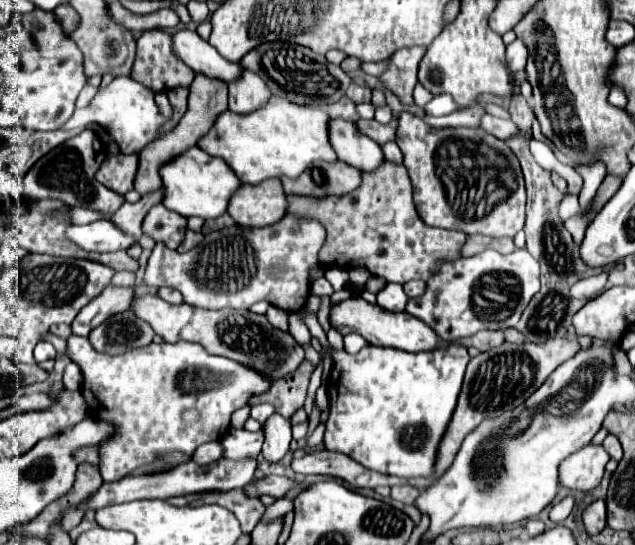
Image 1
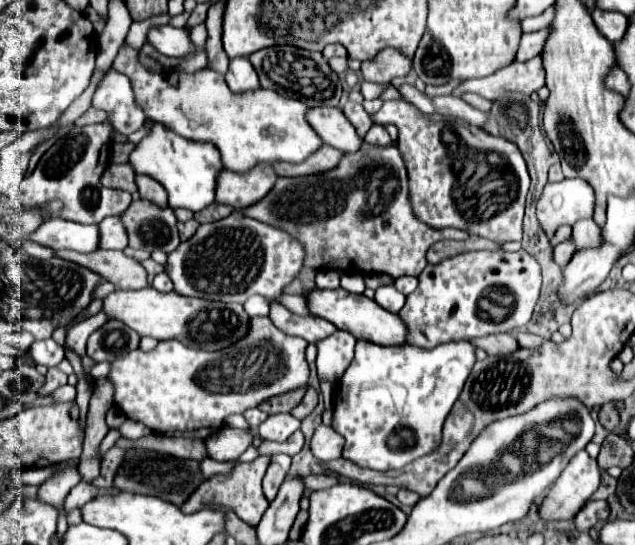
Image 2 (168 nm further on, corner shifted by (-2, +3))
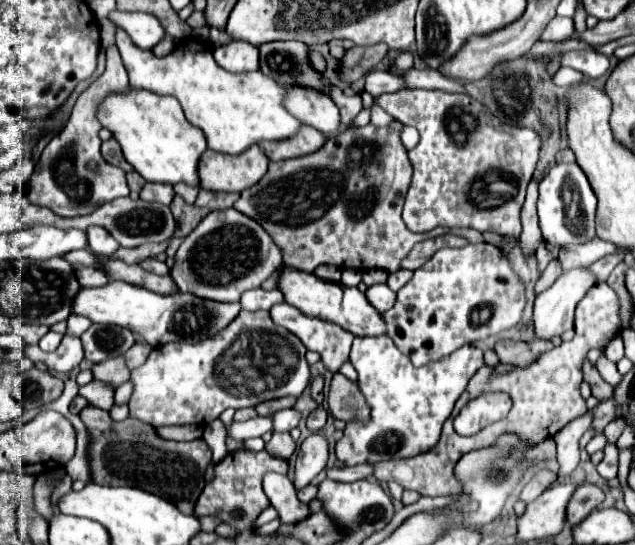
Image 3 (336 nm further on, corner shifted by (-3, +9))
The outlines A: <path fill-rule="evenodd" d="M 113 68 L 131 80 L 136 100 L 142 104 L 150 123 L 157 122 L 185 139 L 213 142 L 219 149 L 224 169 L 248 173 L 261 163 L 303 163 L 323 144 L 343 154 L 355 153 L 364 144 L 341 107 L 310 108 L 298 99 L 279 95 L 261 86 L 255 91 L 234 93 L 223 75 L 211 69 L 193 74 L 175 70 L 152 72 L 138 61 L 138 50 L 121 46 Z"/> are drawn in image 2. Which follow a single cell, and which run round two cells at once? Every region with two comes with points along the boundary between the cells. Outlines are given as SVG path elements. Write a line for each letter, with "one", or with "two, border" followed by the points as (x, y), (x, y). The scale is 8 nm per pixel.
A: two, border (309, 107), (306, 111), (306, 121), (317, 132), (324, 143)

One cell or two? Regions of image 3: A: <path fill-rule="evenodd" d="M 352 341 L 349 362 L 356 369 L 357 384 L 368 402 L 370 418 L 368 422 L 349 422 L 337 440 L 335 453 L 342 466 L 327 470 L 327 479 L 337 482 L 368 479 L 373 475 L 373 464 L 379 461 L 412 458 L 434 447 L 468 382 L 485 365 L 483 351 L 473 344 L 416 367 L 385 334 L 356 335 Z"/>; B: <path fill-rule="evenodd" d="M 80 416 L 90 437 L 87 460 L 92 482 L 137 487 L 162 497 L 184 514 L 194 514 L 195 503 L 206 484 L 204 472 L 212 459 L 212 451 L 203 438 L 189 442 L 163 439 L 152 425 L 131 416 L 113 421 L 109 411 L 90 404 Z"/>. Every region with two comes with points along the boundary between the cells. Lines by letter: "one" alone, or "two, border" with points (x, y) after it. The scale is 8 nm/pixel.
A: two, border (372, 464), (363, 462), (354, 465), (342, 465)
B: one

